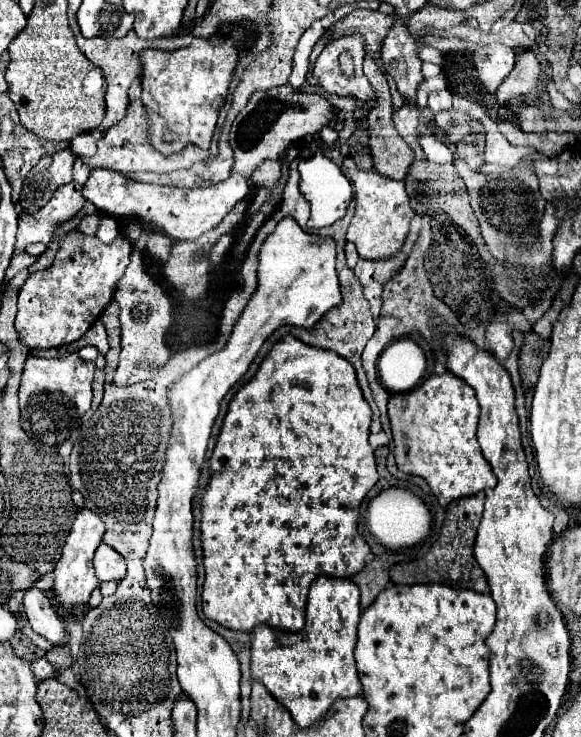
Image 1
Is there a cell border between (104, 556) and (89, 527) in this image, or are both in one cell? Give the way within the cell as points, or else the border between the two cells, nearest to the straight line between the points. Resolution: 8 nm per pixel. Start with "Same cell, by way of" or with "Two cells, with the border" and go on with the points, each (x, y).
Two cells, with the border (100, 583), (99, 578), (96, 576), (93, 567), (93, 557), (95, 551), (97, 550), (97, 547), (99, 547), (99, 545), (102, 542)

